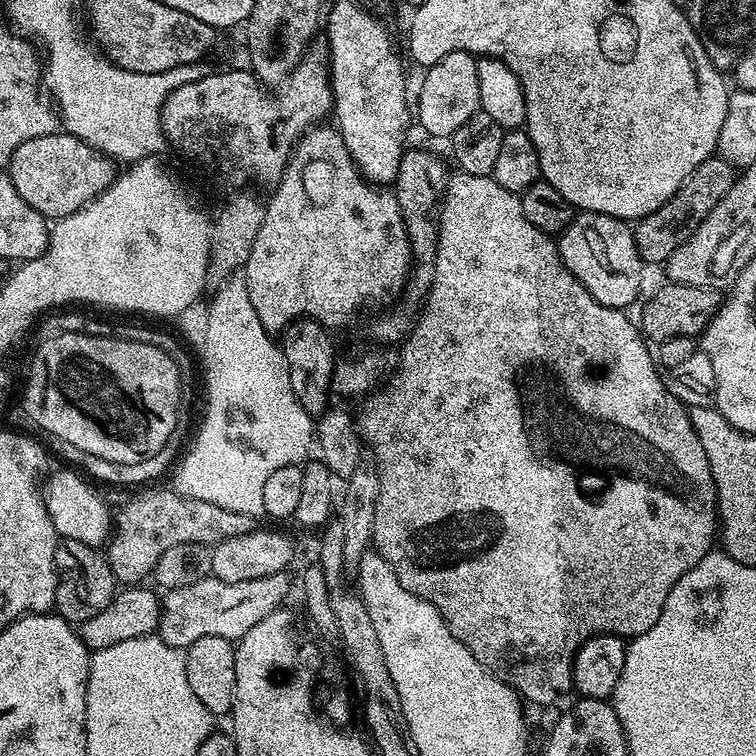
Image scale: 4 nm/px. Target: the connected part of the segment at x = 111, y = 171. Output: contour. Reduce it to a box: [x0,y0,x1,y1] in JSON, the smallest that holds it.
[6,130,118,222]

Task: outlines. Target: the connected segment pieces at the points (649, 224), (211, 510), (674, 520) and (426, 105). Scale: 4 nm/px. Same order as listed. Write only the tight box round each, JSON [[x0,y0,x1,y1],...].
[[632,154,733,265],[106,487,258,585],[354,170,718,705],[414,52,480,138]]

